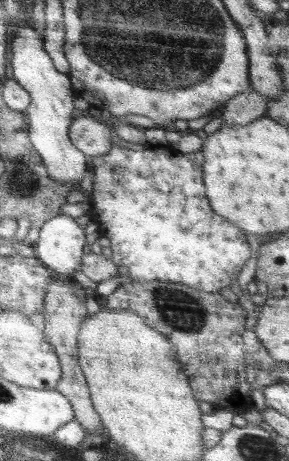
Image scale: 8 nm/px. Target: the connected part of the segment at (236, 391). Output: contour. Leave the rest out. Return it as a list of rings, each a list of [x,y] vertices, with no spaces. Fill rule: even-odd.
[[[130,280],[106,297],[107,307],[135,311],[151,326],[157,326],[181,350],[181,362],[191,378],[197,398],[212,403],[216,409],[235,408],[241,414],[255,407],[250,398],[248,355],[244,334],[247,332],[247,310],[230,302],[221,293],[206,293],[185,283],[171,281],[143,282]]]

